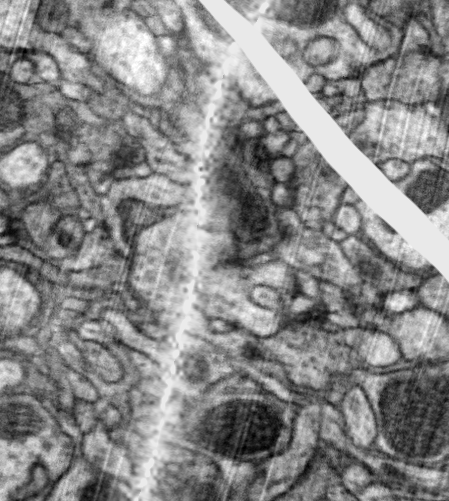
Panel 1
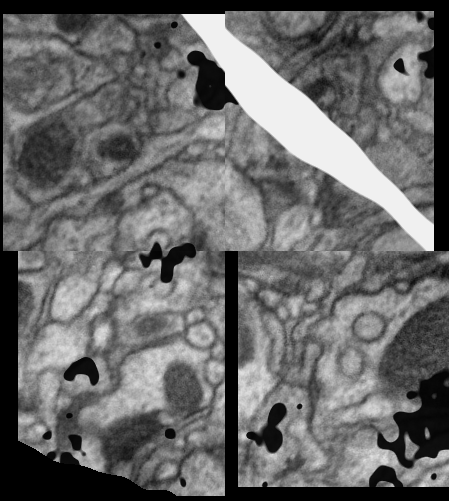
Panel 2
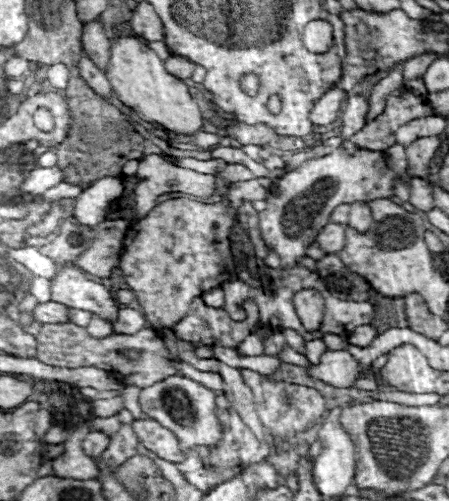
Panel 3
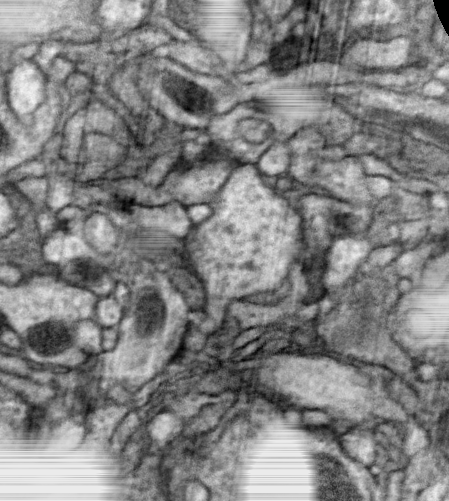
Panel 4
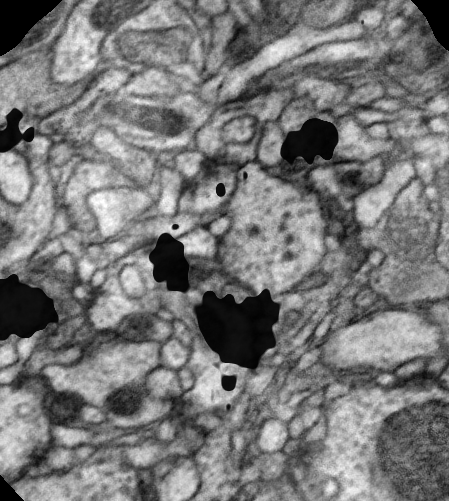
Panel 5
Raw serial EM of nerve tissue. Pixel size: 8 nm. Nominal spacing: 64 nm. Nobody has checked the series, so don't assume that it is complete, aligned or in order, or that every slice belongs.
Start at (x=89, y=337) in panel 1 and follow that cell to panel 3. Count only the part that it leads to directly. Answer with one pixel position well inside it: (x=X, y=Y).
(x=45, y=312)

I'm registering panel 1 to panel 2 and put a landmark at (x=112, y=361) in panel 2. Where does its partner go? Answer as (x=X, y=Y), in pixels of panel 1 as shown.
(x=417, y=282)

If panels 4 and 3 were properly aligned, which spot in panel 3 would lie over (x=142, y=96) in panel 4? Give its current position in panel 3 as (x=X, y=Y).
(x=228, y=428)

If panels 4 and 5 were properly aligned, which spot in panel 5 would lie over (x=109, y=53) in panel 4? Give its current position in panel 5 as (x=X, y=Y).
(x=77, y=113)

